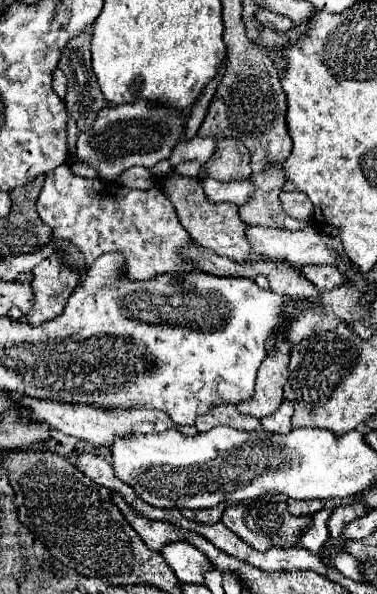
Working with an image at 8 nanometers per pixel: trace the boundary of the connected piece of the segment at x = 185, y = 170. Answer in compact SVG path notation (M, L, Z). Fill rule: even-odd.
M183 162L175 168L175 172L179 172L181 176L191 176L191 178L197 178L199 176L199 168L201 164L199 162Z

